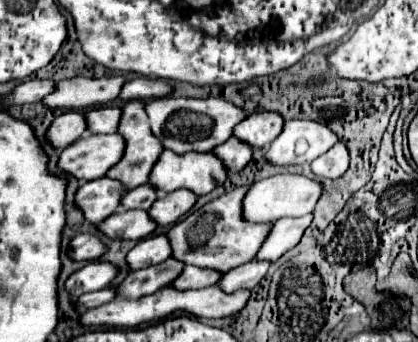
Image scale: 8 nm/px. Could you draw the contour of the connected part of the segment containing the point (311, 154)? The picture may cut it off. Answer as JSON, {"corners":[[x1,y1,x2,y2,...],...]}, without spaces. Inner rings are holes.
{"corners":[[287,120,281,134,271,142,265,160,271,166,293,166,313,162,337,144,335,132,313,120]]}

